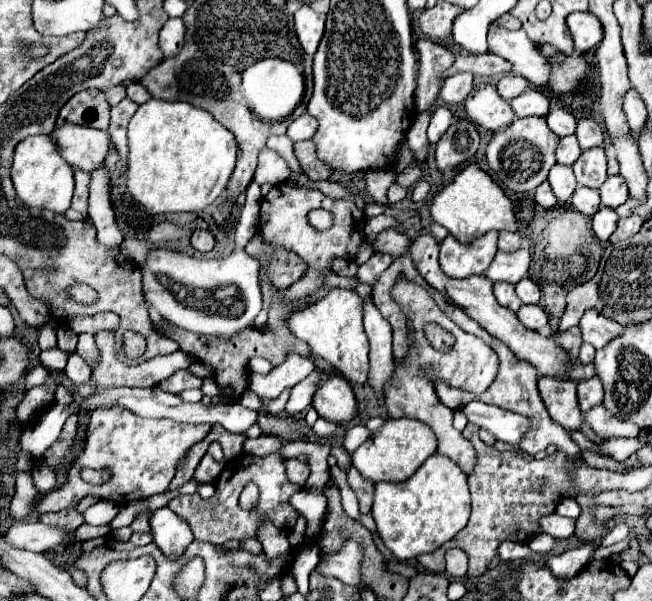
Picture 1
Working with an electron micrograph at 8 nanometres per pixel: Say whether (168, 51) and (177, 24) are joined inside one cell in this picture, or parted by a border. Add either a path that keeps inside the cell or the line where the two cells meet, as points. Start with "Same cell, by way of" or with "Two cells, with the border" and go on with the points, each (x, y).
Same cell, by way of (171, 38)

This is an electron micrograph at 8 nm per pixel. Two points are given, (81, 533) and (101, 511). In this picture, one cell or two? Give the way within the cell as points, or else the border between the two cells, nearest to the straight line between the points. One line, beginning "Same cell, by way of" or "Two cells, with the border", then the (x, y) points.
Two cells, with the border (84, 522), (92, 526), (104, 525), (106, 527)

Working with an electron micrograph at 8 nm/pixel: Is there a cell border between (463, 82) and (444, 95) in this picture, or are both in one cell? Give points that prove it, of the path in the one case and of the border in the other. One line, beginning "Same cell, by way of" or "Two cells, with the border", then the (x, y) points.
Same cell, by way of (453, 87)

